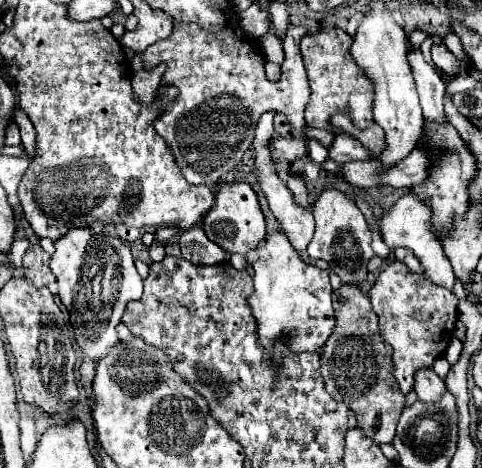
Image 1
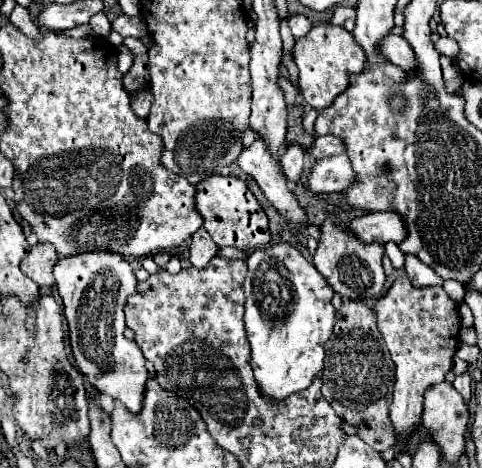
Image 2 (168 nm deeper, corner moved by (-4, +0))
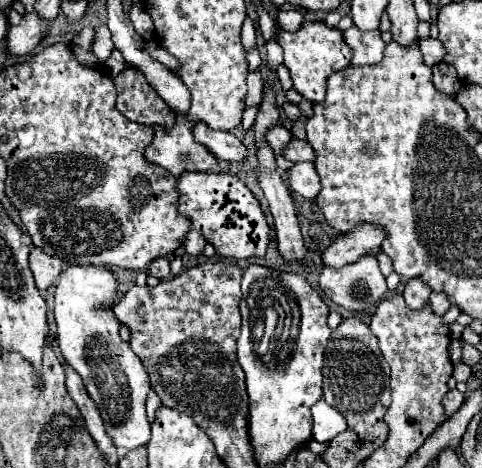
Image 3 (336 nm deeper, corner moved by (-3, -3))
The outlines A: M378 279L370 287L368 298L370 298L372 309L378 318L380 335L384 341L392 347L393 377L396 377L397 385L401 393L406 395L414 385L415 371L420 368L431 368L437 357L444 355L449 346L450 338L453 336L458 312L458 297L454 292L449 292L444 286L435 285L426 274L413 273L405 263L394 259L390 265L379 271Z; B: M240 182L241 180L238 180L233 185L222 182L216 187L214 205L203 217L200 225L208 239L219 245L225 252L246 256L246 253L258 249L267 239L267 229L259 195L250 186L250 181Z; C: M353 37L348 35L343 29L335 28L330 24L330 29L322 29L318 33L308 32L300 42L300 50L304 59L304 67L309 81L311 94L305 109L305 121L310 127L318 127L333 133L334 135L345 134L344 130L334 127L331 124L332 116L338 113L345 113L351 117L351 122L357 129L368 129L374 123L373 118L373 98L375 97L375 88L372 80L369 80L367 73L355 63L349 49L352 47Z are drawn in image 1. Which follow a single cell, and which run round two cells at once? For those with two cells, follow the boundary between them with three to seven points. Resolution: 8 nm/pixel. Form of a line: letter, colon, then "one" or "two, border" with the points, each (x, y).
A: one
B: one
C: one

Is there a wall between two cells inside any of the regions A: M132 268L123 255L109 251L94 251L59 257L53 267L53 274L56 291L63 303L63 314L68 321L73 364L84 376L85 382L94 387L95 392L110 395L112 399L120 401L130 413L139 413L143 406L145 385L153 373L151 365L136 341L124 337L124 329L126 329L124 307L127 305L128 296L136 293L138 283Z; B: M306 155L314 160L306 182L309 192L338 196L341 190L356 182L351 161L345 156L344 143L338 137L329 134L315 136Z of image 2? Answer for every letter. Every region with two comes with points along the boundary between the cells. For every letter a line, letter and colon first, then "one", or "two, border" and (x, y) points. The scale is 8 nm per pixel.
A: one
B: two, border (344, 153), (341, 152), (314, 160)

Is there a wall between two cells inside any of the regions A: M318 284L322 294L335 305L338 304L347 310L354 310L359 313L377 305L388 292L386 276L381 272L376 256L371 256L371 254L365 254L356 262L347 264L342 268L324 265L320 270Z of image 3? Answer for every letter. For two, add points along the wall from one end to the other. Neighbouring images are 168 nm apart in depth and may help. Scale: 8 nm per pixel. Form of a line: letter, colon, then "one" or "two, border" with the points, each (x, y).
A: one

